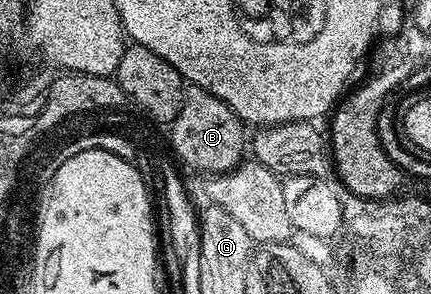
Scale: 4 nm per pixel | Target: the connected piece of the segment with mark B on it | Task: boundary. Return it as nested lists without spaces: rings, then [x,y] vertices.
[[[192,88],[184,96],[183,106],[174,121],[170,122],[171,145],[175,153],[191,169],[200,169],[203,175],[227,173],[244,160],[244,122],[217,95],[204,89]]]

